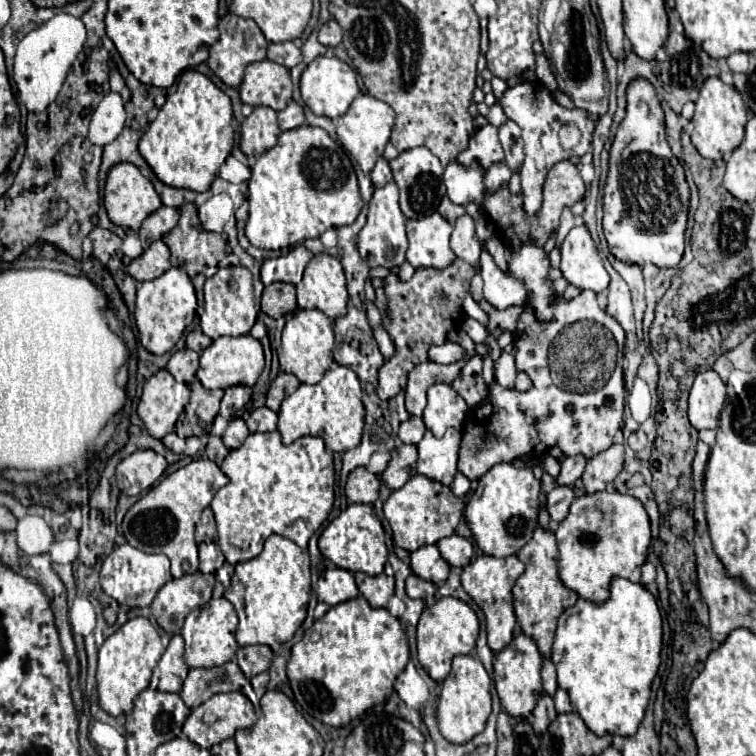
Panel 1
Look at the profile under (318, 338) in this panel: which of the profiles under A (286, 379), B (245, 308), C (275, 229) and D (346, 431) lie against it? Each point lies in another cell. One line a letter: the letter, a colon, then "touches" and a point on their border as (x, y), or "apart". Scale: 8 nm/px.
A: touches (291, 374)
B: apart
C: apart
D: touches (321, 377)

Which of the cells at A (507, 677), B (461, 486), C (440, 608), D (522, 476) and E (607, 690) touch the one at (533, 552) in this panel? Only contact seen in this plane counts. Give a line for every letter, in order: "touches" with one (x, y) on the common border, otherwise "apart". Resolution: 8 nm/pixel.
A: touches (531, 638)
B: apart
C: apart
D: touches (528, 540)
E: touches (556, 625)

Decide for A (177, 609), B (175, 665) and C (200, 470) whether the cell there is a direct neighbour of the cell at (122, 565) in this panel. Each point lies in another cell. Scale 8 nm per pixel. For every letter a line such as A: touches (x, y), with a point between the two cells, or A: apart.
A: touches (158, 590)
B: apart
C: touches (153, 553)

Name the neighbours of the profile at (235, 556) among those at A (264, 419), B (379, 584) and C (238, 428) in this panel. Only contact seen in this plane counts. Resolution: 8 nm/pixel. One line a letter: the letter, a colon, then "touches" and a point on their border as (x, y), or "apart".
A: touches (263, 432)
B: apart
C: touches (241, 443)

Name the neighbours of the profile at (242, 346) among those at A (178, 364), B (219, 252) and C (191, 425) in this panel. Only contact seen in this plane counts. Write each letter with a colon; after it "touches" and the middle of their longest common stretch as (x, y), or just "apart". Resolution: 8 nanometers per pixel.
A: touches (198, 364)
B: apart
C: touches (205, 387)

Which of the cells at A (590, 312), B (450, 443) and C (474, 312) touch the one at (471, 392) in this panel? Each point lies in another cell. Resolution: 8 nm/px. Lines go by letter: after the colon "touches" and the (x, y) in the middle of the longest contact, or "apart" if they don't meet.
A: touches (483, 399)
B: apart
C: apart

